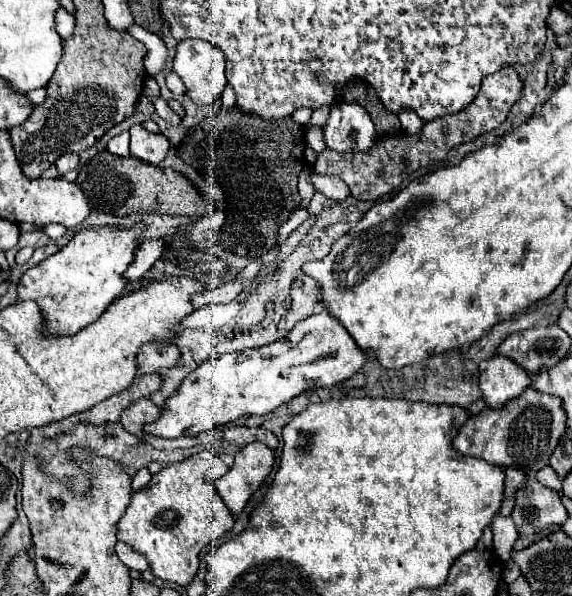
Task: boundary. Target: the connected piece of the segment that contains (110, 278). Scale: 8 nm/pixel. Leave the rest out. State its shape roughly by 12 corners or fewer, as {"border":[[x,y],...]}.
{"border":[[144,224],[88,228],[22,274],[50,334],[74,336],[126,288]]}

